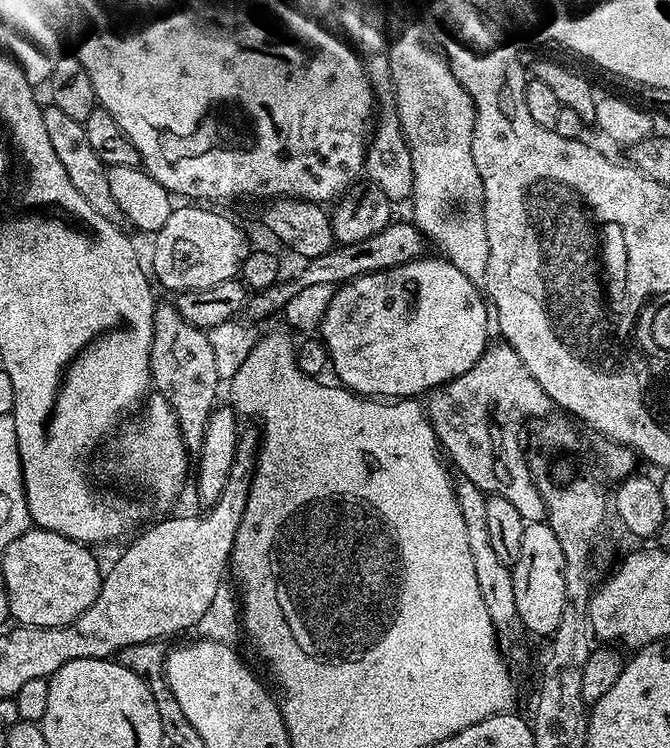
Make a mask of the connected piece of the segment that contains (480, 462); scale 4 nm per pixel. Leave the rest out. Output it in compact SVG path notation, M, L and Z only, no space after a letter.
M505 342L489 343L480 355L480 360L474 362L474 366L466 370L466 374L454 378L449 384L433 388L426 400L428 421L436 432L439 447L456 459L460 474L474 482L486 494L506 498L506 502L512 503L514 510L518 510L518 514L522 514L522 518L529 524L541 523L546 513L542 494L538 492L538 486L530 472L528 457L522 447L524 420L547 417L551 413L548 411L553 411L553 408L552 399L548 397L546 390L538 386L534 374L526 370L522 358Z

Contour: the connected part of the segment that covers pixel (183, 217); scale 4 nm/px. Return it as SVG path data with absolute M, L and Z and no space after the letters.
M208 206L188 207L192 208L173 207L166 226L155 232L153 240L156 241L152 244L151 275L157 285L169 288L172 294L206 290L218 286L218 282L237 279L250 251L247 234L230 217L211 212Z

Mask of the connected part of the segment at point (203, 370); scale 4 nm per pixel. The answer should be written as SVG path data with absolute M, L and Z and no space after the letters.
M157 303L148 365L152 371L150 380L155 391L164 396L174 410L184 447L199 450L206 434L208 418L217 407L216 395L222 385L207 331L190 326L190 322L186 322L186 318L178 314L175 303Z

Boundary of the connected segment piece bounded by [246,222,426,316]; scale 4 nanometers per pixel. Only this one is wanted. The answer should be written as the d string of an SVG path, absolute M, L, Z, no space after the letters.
M393 222L387 224L381 232L366 238L362 242L334 246L326 254L307 261L303 265L305 268L293 280L286 281L287 279L285 279L283 282L271 284L268 288L257 291L246 305L247 315L268 316L271 312L278 311L279 313L306 286L321 285L322 283L343 286L348 281L357 280L360 276L368 276L371 272L384 272L388 268L397 268L400 264L421 259L425 255L426 237L416 227L415 223L407 223Z

